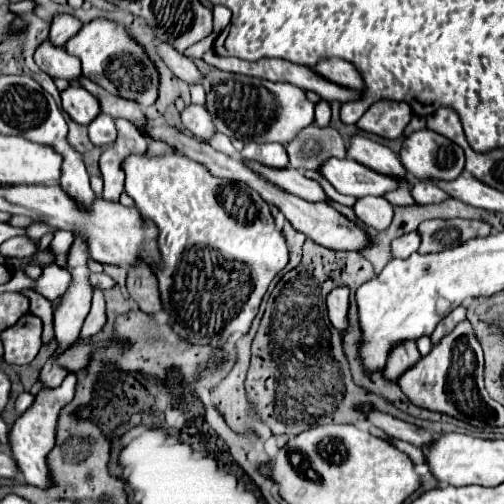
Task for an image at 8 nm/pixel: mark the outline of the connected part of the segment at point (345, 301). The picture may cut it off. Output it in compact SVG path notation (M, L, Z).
M335 287L327 295L327 315L337 331L347 327L347 309L349 309L349 287Z

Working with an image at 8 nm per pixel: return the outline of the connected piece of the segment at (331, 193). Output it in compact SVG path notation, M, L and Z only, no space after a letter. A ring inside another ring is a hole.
M308 170L305 173L306 177L314 179L320 183L320 185L323 187L323 190L325 193L327 193L327 196L331 198L332 200L346 206L353 207L357 199L352 196L345 196L340 193L338 193L333 186L317 171L315 170Z

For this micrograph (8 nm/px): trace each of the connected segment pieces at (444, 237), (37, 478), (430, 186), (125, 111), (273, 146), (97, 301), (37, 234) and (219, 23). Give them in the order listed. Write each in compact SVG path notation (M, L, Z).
M433 219L423 221L417 227L417 233L421 235L421 245L417 253L435 253L447 247L457 247L475 237L485 237L491 233L491 225L467 219L449 219L449 221Z
M71 371L63 383L57 389L45 389L37 395L35 403L31 409L27 409L13 425L11 433L9 433L9 445L11 445L11 455L13 459L17 459L19 471L23 473L25 481L33 487L39 489L49 489L53 487L53 479L51 479L51 471L47 465L47 455L49 451L55 447L55 431L57 431L57 419L63 407L67 407L73 399L75 393L75 383L77 383L77 375Z
M419 181L419 183L415 183L413 189L411 189L411 195L413 195L415 201L421 203L421 205L441 203L441 201L449 199L449 195L447 195L443 189L439 189L435 183L431 183L431 181Z
M85 77L79 81L79 85L85 87L91 95L95 95L97 101L99 101L99 105L101 105L101 111L107 113L107 115L111 115L113 119L123 117L123 119L129 119L129 121L133 121L137 125L145 123L145 117L143 117L143 113L141 113L141 109L139 109L137 103L133 103L129 99L121 99L117 95L111 95L103 87L95 85L93 81L89 81Z
M247 143L239 155L243 159L253 159L265 167L285 169L289 165L287 151L281 143Z
M93 287L93 305L91 311L83 323L81 329L81 339L93 337L95 333L99 333L107 323L107 315L105 315L105 297L103 297L103 289L101 287Z
M35 223L26 228L26 233L31 239L40 239L46 233L54 234L57 230L59 229L45 225L43 223Z
M215 5L215 9L213 9L213 23L215 23L213 29L215 29L215 33L221 33L227 27L229 21L231 21L231 11L223 5Z

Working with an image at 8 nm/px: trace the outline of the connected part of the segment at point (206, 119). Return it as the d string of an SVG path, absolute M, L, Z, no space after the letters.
M189 105L183 113L181 113L181 121L183 125L199 139L211 139L215 135L215 127L213 127L213 119L209 115L209 111L205 107L199 105Z

